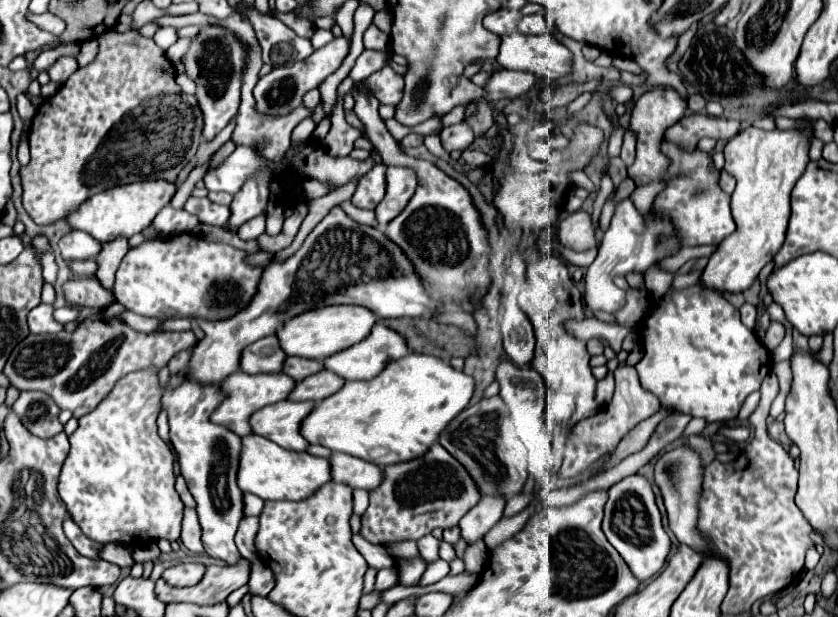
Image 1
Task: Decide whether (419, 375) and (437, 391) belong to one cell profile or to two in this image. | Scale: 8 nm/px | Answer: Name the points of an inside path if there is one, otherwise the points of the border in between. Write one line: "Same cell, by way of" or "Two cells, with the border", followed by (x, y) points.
Same cell, by way of (428, 382)

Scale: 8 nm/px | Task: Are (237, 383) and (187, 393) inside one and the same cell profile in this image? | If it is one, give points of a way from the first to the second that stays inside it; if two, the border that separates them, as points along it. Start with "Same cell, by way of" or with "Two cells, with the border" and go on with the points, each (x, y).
Two cells, with the border (222, 382), (222, 388), (225, 389), (227, 397), (225, 397), (224, 403), (220, 404), (220, 407), (212, 414), (211, 419), (215, 423), (227, 426)

